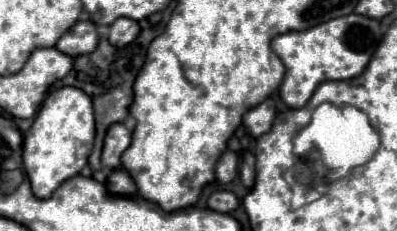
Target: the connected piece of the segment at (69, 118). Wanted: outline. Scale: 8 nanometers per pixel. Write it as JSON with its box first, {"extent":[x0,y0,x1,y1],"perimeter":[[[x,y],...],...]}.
{"extent":[23,86,95,198],"perimeter":[[[63,86],[49,92],[23,140],[23,166],[33,194],[37,198],[51,198],[61,182],[79,174],[93,150],[93,140],[95,120],[89,96],[73,86]]]}

